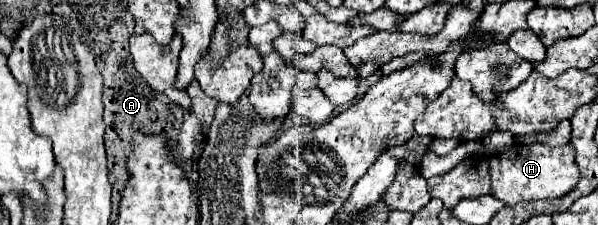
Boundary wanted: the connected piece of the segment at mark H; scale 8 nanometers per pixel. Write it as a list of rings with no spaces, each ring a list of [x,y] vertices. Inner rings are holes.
[[[515,143],[511,149],[505,149],[489,157],[491,165],[491,193],[507,205],[531,199],[555,199],[563,197],[575,189],[579,181],[579,167],[575,161],[575,147],[571,143],[561,147],[549,145],[523,145]]]

